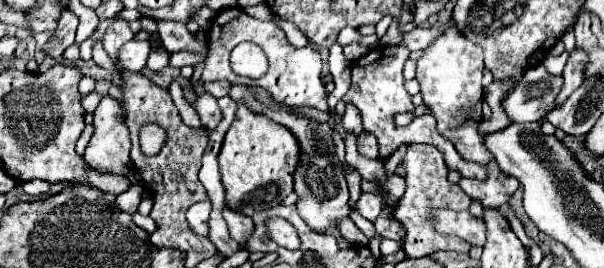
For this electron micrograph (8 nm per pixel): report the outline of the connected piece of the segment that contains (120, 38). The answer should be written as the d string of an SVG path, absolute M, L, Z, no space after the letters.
M114 17L114 23L112 23L112 25L108 27L108 31L104 33L102 43L104 43L106 53L108 53L112 59L116 59L118 49L120 49L126 41L130 41L132 37L134 37L134 33L130 31L130 21L126 21L126 19L122 19L122 17Z

